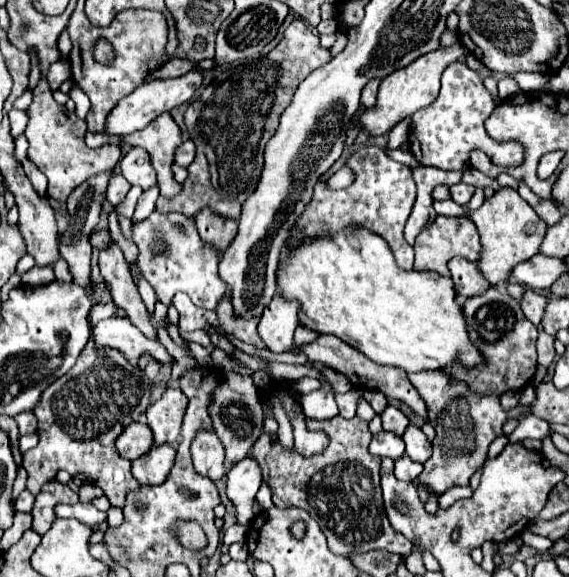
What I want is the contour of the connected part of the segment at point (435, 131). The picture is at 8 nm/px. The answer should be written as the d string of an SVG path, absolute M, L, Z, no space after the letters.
M459 61L447 65L441 75L441 91L437 99L411 117L409 139L417 143L417 147L409 147L411 153L421 165L433 165L453 171L469 167L469 153L473 149L487 151L487 155L499 165L519 165L523 161L523 149L519 147L519 143L493 141L483 127L485 119L491 115L491 107L495 107L495 103L491 101L489 91L485 89L481 77L475 75L475 71Z

